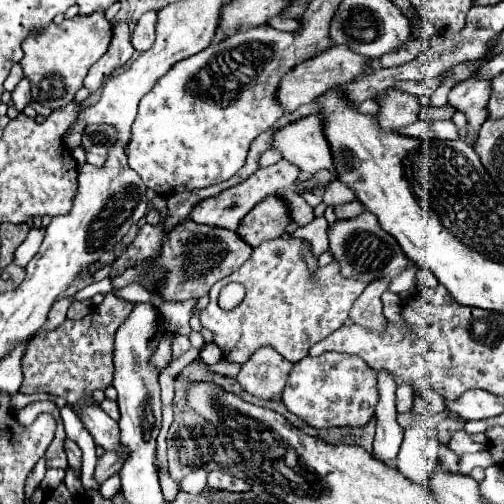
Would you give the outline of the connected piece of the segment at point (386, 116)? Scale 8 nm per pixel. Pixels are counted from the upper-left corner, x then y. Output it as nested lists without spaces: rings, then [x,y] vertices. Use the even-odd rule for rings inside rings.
[[[388,88],[378,98],[380,110],[376,112],[376,120],[380,128],[384,130],[396,130],[402,126],[408,126],[418,120],[420,104],[416,96],[400,90],[400,88]]]

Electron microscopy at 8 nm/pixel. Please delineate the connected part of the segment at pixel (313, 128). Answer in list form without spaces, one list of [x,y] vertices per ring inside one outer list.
[[[316,114],[284,126],[278,136],[274,136],[272,148],[278,150],[282,158],[296,164],[304,176],[334,168],[330,144],[324,136],[324,122]]]

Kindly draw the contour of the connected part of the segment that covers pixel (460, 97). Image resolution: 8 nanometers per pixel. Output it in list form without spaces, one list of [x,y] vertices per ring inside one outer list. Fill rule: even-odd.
[[[472,76],[466,82],[460,82],[450,90],[450,104],[464,112],[468,118],[470,132],[468,134],[478,134],[480,126],[488,118],[488,100],[492,94],[492,80],[490,78],[476,78]]]

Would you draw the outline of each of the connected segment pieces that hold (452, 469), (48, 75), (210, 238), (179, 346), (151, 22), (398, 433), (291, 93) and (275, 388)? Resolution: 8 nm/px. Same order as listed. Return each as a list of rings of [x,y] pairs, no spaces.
[[[444,448],[442,450],[442,454],[440,454],[440,468],[444,470],[444,472],[450,472],[450,474],[460,474],[460,470],[458,468],[458,463],[460,461],[460,456],[456,453],[452,452],[450,448]]]
[[[94,12],[86,18],[74,16],[72,20],[64,20],[62,24],[48,24],[40,32],[32,30],[22,42],[24,58],[20,62],[24,76],[32,86],[32,98],[52,110],[68,104],[82,88],[82,80],[86,78],[90,66],[108,50],[110,34],[112,24],[104,18],[102,12]]]
[[[186,220],[180,228],[174,228],[166,240],[156,264],[166,268],[164,284],[160,286],[160,298],[164,300],[188,300],[188,298],[202,298],[210,292],[210,288],[238,270],[252,254],[252,248],[232,230],[212,228],[204,224],[192,224]]]
[[[174,334],[172,336],[172,352],[174,352],[174,358],[182,356],[188,348],[190,348],[188,336],[184,336],[184,334]]]
[[[146,12],[138,20],[138,24],[132,32],[132,46],[138,52],[146,52],[154,44],[154,38],[156,38],[154,30],[156,30],[156,12]]]
[[[376,372],[378,386],[380,386],[380,404],[376,406],[376,438],[374,438],[374,452],[372,456],[384,464],[390,464],[400,450],[402,444],[402,428],[396,422],[396,382],[388,372]]]
[[[344,44],[330,46],[320,56],[314,56],[310,60],[304,60],[296,68],[292,68],[292,72],[288,72],[288,76],[284,76],[284,80],[280,84],[278,100],[282,102],[284,110],[288,110],[288,112],[290,110],[296,110],[298,106],[316,100],[320,96],[320,92],[328,92],[330,88],[338,88],[338,86],[344,86],[344,84],[352,82],[356,76],[364,74],[366,64],[368,64],[368,58],[366,56],[360,56],[360,54],[352,52]]]
[[[262,346],[240,368],[236,380],[242,390],[250,392],[252,396],[272,400],[282,394],[290,370],[292,364],[284,356],[280,356],[272,346]]]

